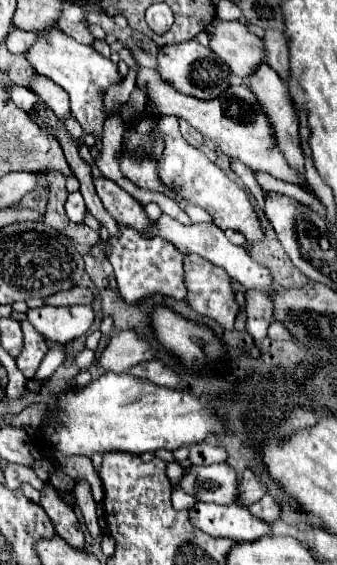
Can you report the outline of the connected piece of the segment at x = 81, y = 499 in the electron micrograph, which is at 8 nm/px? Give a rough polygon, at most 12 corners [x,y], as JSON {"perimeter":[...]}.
{"perimeter":[[76,481],[74,497],[92,537],[102,537],[88,481]]}

